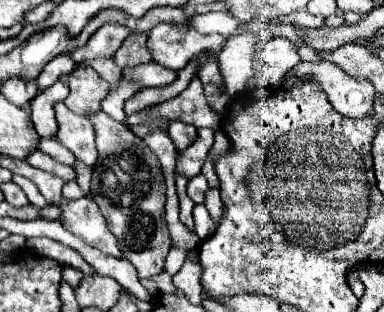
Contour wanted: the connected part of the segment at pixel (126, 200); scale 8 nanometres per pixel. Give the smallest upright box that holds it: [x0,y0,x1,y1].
[90,111,171,279]

